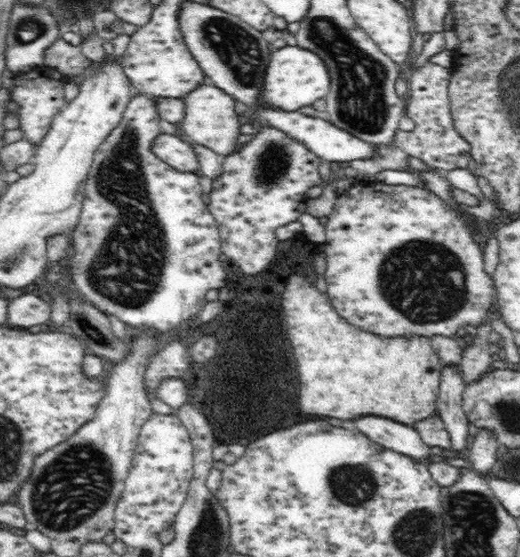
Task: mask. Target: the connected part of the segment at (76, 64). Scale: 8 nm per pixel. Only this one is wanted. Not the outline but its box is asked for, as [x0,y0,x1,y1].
[43,37,91,79]

